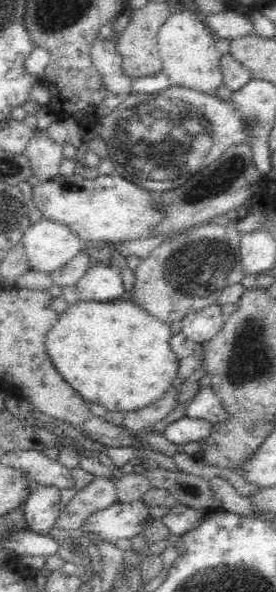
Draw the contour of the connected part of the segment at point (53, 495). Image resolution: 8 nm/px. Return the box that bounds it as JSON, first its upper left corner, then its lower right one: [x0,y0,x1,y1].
[22,485,63,535]

